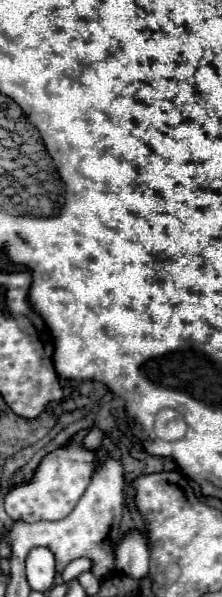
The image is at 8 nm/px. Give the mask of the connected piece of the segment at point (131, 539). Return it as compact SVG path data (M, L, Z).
M130 529L114 551L116 569L120 573L140 579L148 573L148 559L150 559L150 549L144 535L138 529Z

